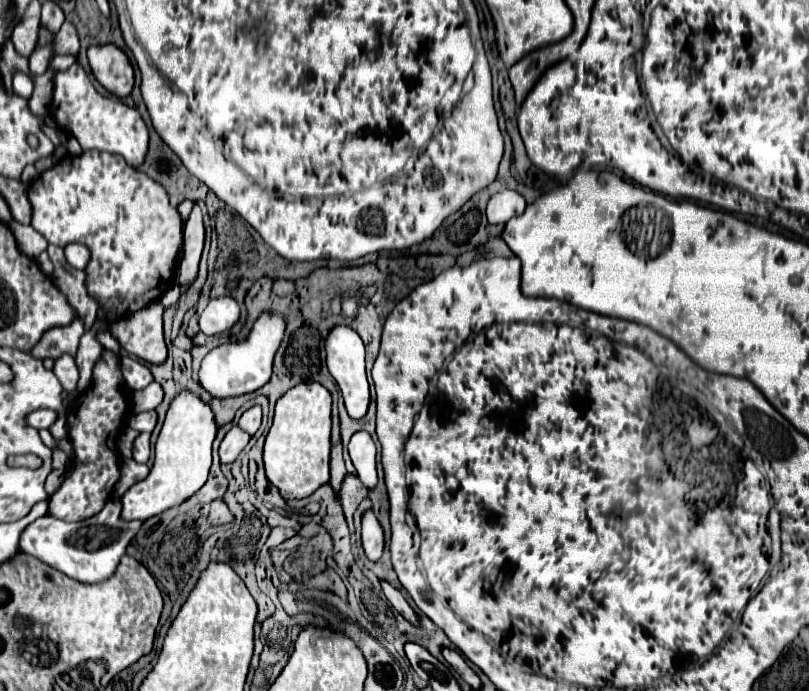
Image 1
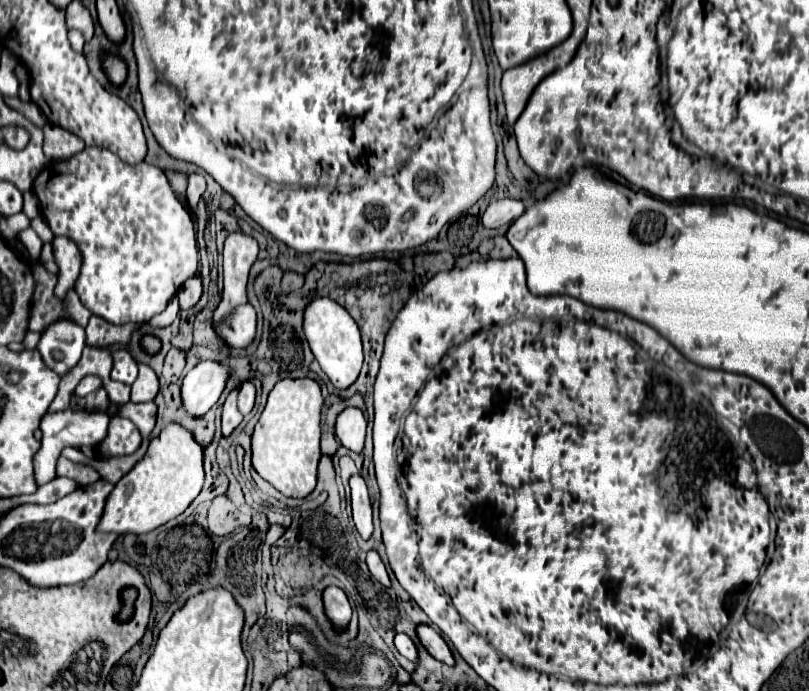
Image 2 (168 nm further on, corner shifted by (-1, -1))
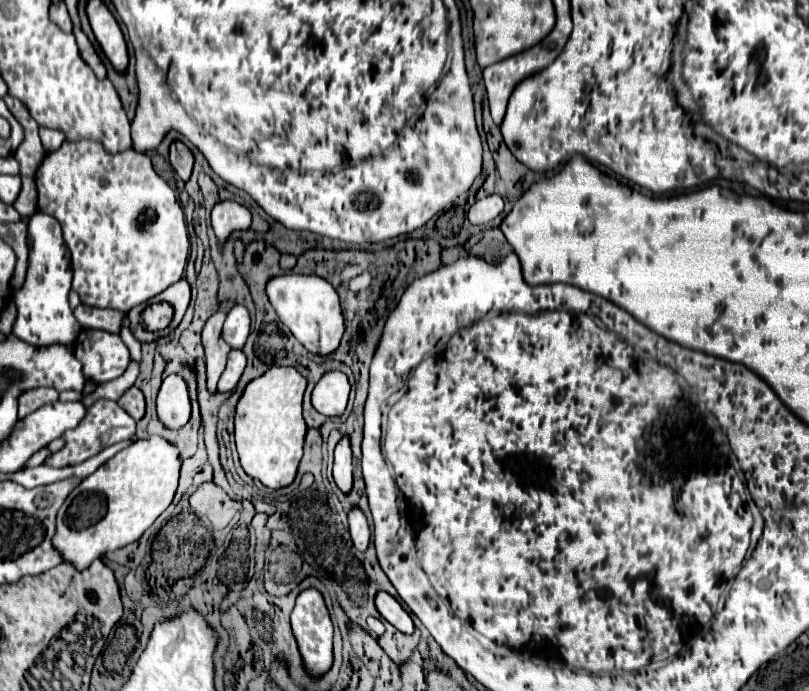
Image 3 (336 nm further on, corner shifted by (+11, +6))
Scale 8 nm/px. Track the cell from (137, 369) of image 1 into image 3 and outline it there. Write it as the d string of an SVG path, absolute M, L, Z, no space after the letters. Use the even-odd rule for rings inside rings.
M82 329L76 339L76 359L82 363L82 373L88 381L100 385L120 377L130 365L130 353L118 333L108 333L102 329Z

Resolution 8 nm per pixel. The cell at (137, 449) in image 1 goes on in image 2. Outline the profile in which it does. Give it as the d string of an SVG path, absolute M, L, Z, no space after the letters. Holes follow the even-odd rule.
M116 416L110 420L110 428L108 428L108 438L102 442L102 454L104 456L126 456L126 454L134 454L142 444L142 434L138 432L138 428L122 418Z

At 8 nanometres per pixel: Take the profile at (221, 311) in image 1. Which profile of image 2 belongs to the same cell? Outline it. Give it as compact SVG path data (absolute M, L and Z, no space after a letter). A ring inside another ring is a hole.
M242 304L236 312L224 316L220 324L214 324L214 332L236 348L246 348L256 334L256 312L250 304Z

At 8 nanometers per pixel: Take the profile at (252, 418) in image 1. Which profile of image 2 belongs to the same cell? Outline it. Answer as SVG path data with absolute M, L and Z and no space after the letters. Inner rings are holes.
M244 382L238 392L238 410L242 416L248 416L252 412L254 400L256 400L256 388L250 382Z

